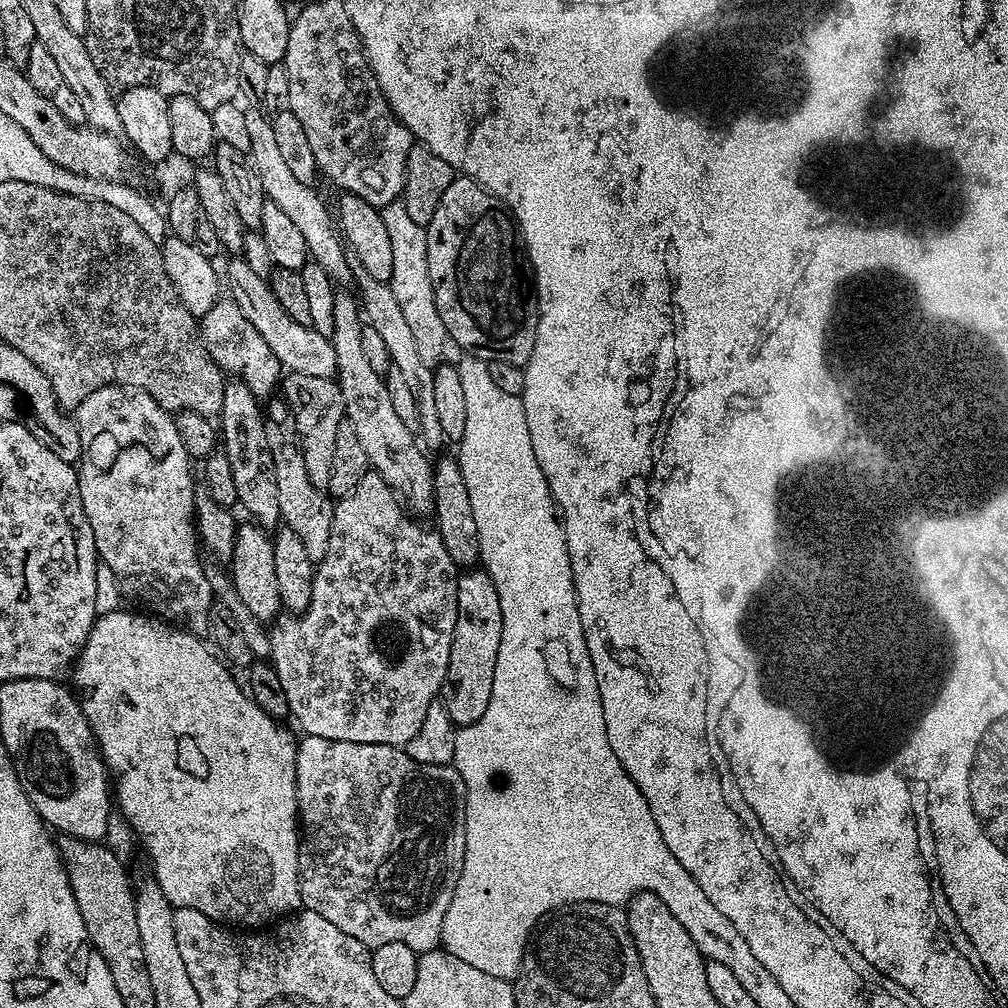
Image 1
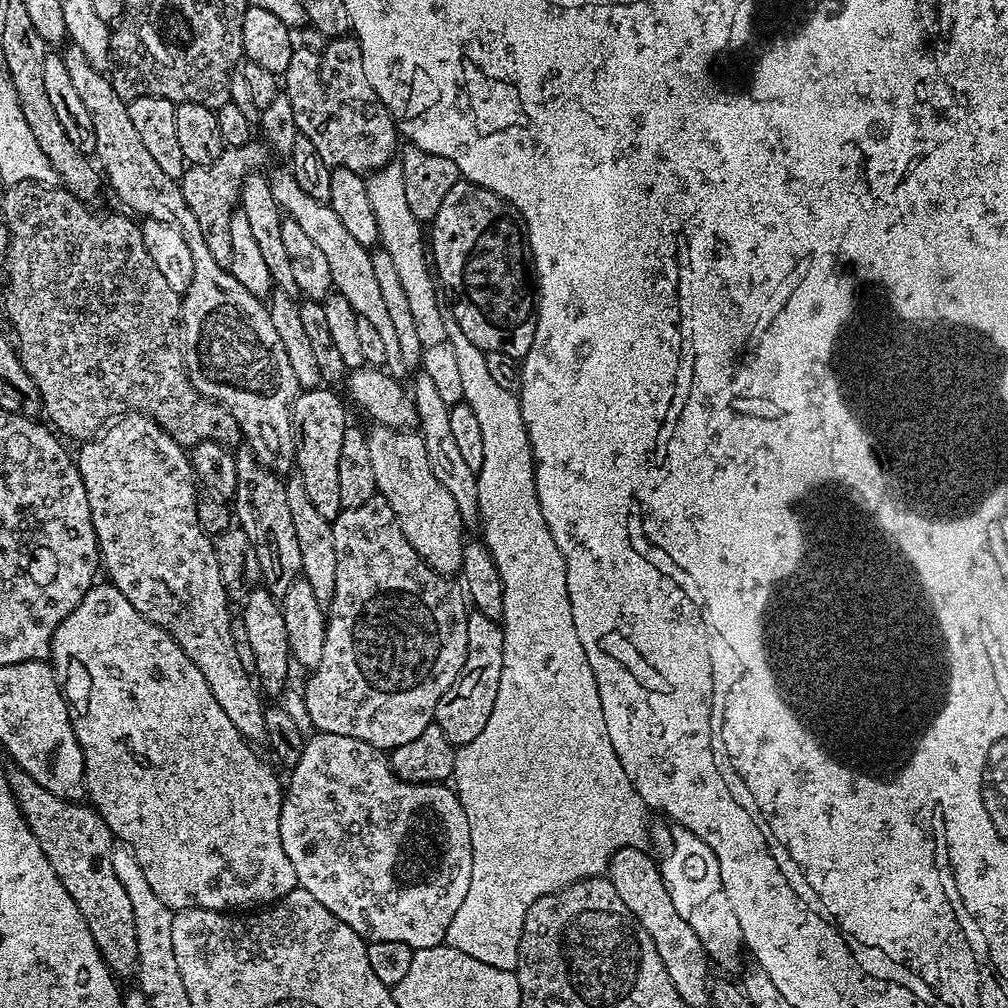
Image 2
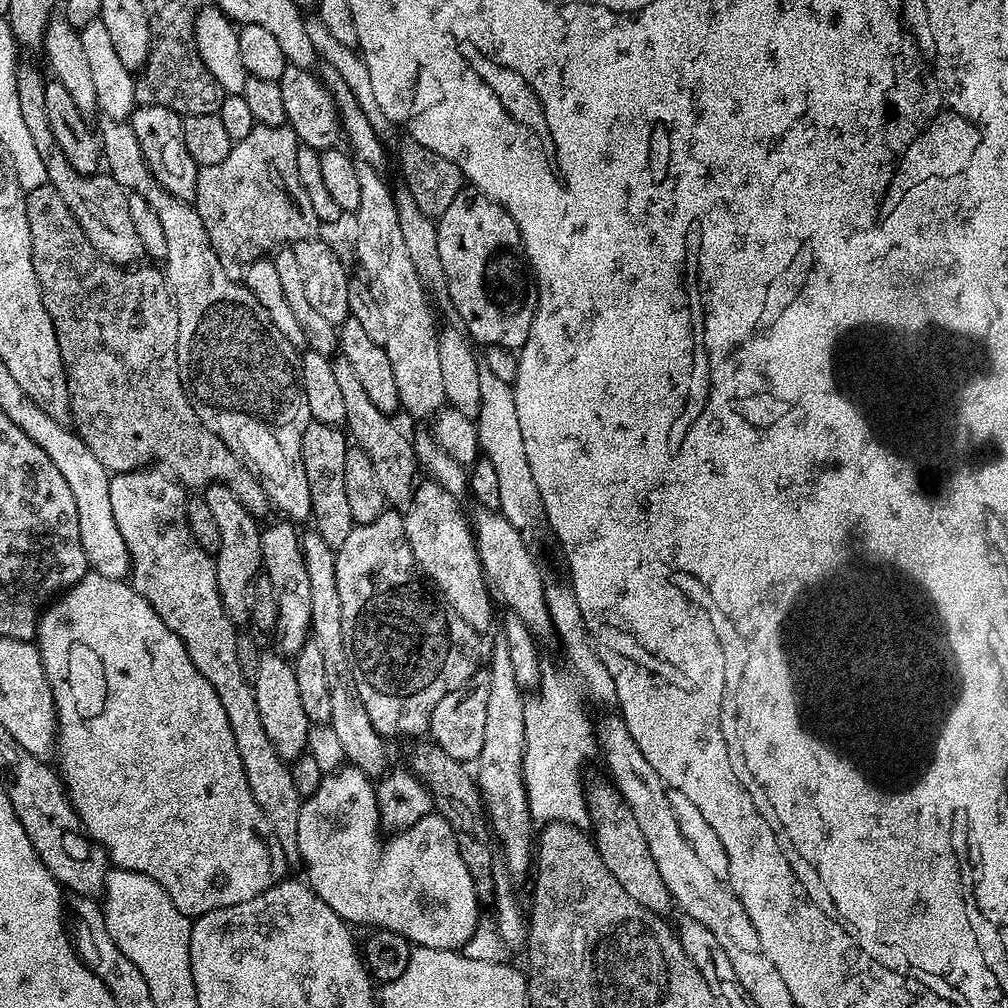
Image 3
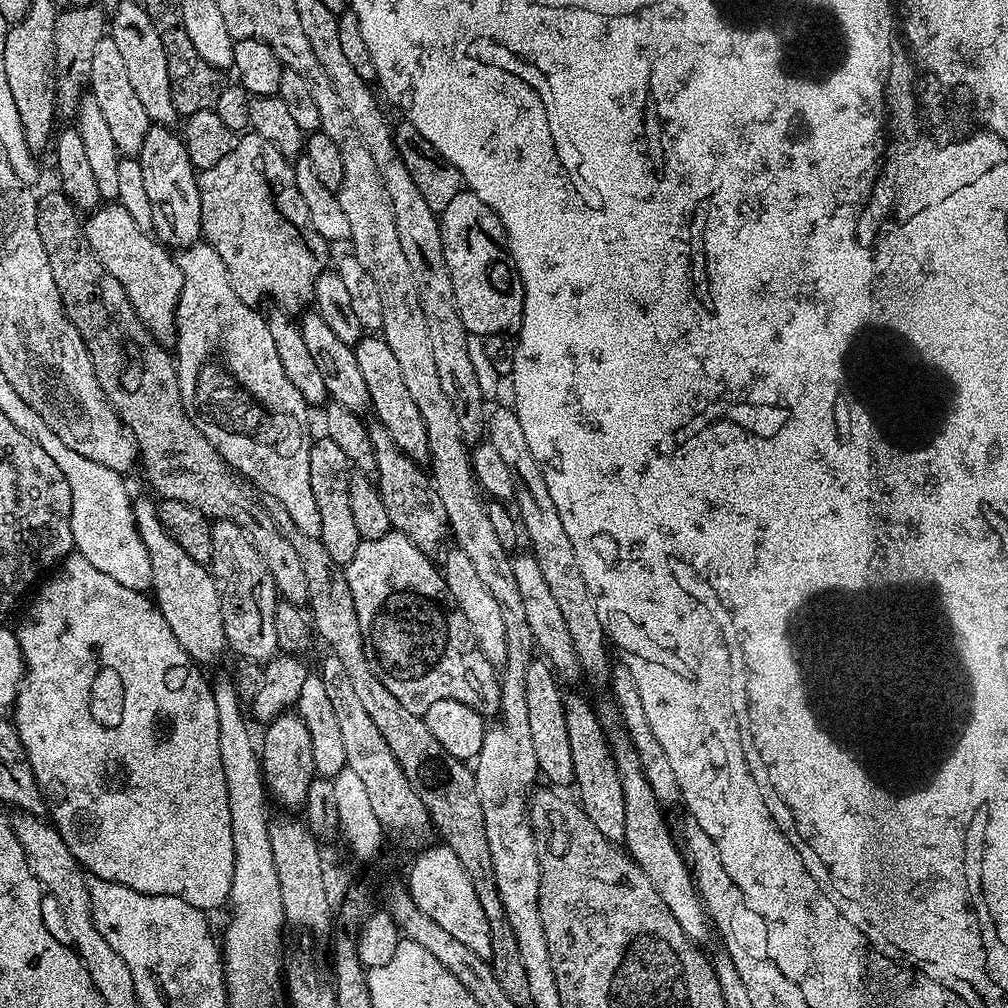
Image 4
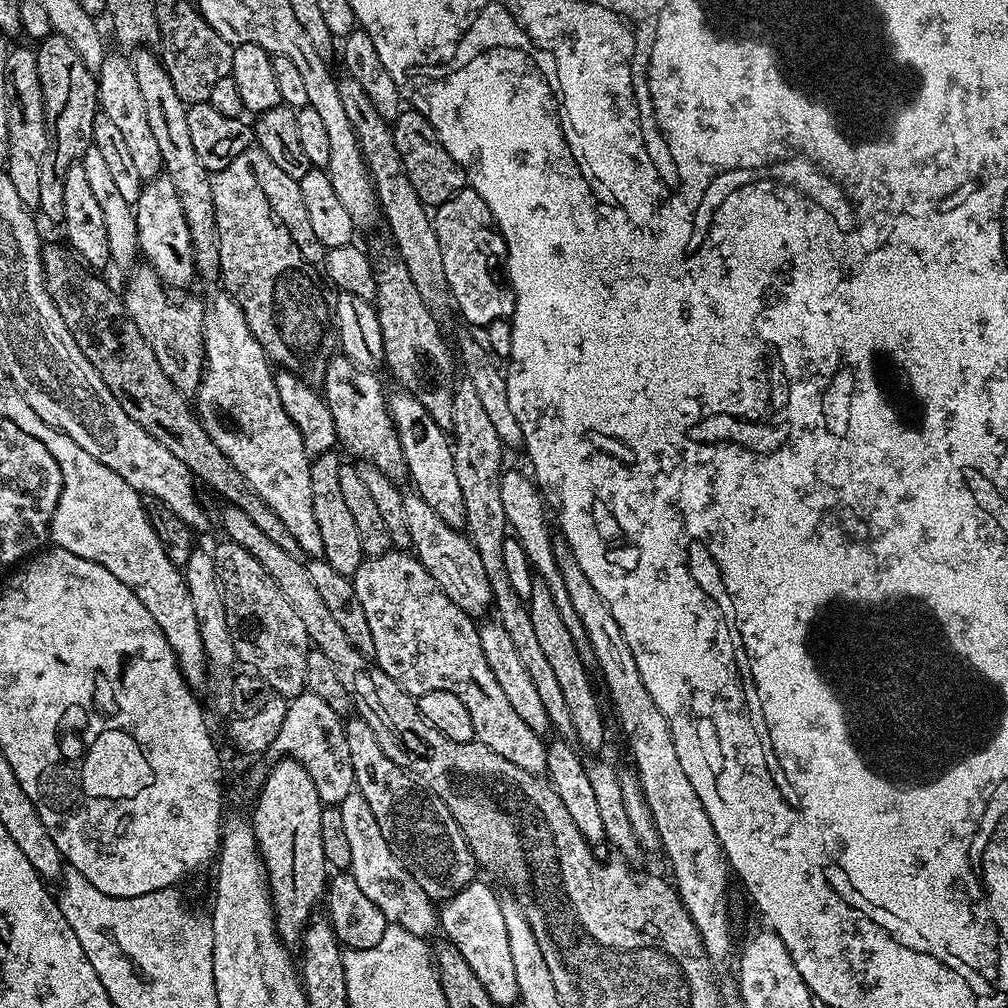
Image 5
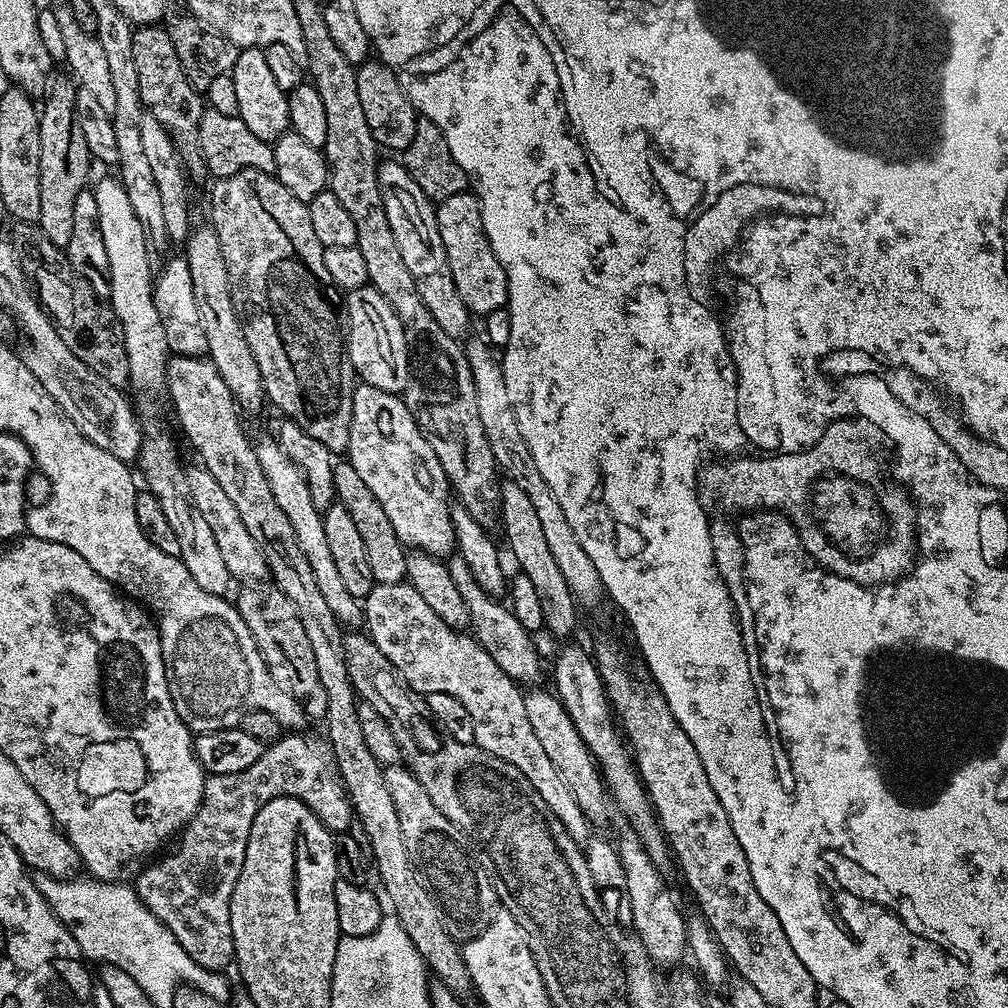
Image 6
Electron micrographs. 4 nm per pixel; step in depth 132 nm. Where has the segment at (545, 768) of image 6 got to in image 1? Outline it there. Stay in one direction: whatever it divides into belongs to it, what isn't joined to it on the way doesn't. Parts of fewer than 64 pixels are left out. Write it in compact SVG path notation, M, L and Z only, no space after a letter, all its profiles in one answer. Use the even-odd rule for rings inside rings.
M374 471L368 473L350 490L350 494L339 497L334 504L334 526L330 526L330 546L326 554L315 565L314 588L310 594L310 606L299 614L280 614L271 621L272 633L268 636L268 648L272 651L270 663L272 669L282 681L282 690L286 690L286 702L291 719L300 723L304 736L330 738L342 742L359 744L385 744L399 748L410 742L414 734L422 727L422 718L426 710L441 695L446 670L450 662L450 646L454 638L454 622L458 618L458 590L456 564L446 554L442 538L431 527L423 528L410 515L409 509L402 503L395 488L391 488L382 477Z

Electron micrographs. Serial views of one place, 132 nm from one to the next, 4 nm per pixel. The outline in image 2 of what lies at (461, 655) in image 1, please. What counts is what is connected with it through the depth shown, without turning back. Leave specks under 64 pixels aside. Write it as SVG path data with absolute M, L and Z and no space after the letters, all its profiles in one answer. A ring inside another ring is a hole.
M475 610L469 611L466 622L466 662L457 678L442 694L442 698L436 707L436 718L434 723L440 727L442 734L450 738L453 746L459 746L466 742L474 742L478 734L482 734L482 729L486 722L490 722L490 710L494 710L494 698L498 698L498 682L502 682L502 650L504 649L504 630L497 621L486 618L486 614Z

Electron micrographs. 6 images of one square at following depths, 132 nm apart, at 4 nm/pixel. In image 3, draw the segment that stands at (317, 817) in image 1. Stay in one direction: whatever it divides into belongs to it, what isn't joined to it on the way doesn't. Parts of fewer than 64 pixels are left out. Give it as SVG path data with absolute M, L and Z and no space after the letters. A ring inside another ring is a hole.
M341 766L325 774L318 790L303 797L298 814L299 863L308 871L308 887L315 890L334 914L351 925L372 924L368 926L373 929L385 928L421 948L463 949L482 919L482 904L476 898L470 870L466 870L466 862L462 862L462 854L458 854L456 831L450 822L439 814L423 816L409 828L389 835L392 837L385 844L376 837L380 831L376 790L370 777L351 766Z

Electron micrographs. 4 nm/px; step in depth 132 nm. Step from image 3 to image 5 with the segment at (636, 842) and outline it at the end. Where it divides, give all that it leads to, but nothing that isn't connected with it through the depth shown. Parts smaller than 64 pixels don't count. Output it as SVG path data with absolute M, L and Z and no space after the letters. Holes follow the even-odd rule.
M533 579L532 593L526 603L530 614L530 623L534 626L538 642L542 646L542 651L546 653L546 659L550 661L555 678L562 689L570 719L574 722L575 743L585 753L587 753L586 751L592 752L588 754L599 753L596 751L604 744L604 712L600 709L596 688L592 685L591 678L588 677L589 665L584 664L583 658L578 654L578 649L574 646L574 641L570 638L570 633L566 630L561 615L558 614L558 607L554 604L554 598L551 597L551 592L544 580Z

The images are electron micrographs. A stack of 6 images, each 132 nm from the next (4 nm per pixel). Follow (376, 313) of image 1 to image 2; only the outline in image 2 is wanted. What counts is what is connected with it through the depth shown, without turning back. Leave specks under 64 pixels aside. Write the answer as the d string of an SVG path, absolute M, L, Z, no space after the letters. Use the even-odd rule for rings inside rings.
M421 371L416 381L410 384L410 395L416 401L416 417L420 437L426 442L426 456L430 458L430 470L438 477L438 482L446 486L447 492L454 494L454 502L458 502L458 514L464 519L465 525L479 525L480 503L478 502L478 482L476 472L466 466L460 449L450 430L449 405L442 400L428 373Z

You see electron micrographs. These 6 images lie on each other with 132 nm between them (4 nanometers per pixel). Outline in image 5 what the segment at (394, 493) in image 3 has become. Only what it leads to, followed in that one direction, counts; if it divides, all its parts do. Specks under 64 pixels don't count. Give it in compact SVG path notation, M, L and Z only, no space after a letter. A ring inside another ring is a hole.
M408 494L404 497L406 524L409 526L412 539L411 551L420 565L434 578L434 582L458 605L467 616L480 618L487 608L493 607L490 582L486 578L486 570L482 566L482 558L478 558L478 550L459 528L446 526L421 496Z

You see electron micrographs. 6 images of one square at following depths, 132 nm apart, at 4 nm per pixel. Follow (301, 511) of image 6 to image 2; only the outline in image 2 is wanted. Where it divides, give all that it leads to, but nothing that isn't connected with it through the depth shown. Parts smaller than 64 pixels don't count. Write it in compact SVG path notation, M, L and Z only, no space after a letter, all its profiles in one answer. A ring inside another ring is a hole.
M69 43L62 55L66 62L66 71L70 74L77 93L82 98L86 110L90 110L90 118L94 122L94 138L96 139L95 159L102 169L103 179L116 191L116 196L133 213L141 212L141 217L149 220L170 222L182 230L182 238L186 238L186 246L190 246L190 254L194 254L194 276L190 286L182 293L180 319L184 338L184 365L188 371L190 382L198 394L216 404L223 406L227 412L234 414L240 427L243 443L252 449L257 460L262 461L271 472L285 474L292 472L296 458L296 433L292 430L292 407L302 389L290 366L289 355L274 330L268 313L269 305L261 297L250 294L238 278L234 278L227 267L214 262L214 254L206 247L202 238L202 230L198 226L198 218L194 218L194 210L186 206L186 198L180 189L180 181L170 178L154 162L153 156L147 152L142 138L138 138L138 130L134 130L134 122L130 122L130 114L125 100L118 98L111 79L105 73L94 70L90 66L86 54L78 50L78 46Z

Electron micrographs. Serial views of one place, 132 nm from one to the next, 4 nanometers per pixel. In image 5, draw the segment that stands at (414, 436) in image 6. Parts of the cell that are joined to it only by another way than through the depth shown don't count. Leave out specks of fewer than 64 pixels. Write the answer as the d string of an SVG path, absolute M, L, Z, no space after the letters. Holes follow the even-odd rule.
M333 355L326 366L322 395L330 406L330 414L334 414L336 438L342 448L344 444L343 451L353 452L356 458L372 463L382 474L400 482L406 476L402 442L398 440L396 427L388 413L386 388L380 385L376 375L375 371L360 367L348 356Z

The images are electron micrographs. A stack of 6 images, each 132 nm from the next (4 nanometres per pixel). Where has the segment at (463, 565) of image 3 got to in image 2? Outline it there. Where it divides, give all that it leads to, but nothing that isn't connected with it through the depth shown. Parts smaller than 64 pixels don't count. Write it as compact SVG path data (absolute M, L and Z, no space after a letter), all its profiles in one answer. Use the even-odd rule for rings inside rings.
M383 426L373 429L368 432L368 445L370 466L374 466L376 491L390 502L402 534L406 534L406 542L414 546L417 554L435 572L441 572L446 577L459 573L463 569L462 550L466 543L463 530L466 525L458 514L458 502L454 502L454 494L447 492L446 486L438 482L434 470L430 470L426 442L416 430Z

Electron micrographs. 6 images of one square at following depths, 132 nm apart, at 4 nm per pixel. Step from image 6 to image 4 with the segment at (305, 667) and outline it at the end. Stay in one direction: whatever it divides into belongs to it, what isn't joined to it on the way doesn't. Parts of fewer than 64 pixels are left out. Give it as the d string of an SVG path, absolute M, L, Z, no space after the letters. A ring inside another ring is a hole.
M218 520L213 523L214 554L210 571L220 595L220 609L224 623L224 638L237 657L267 662L277 655L280 643L274 626L274 610L278 603L276 583L266 570L266 562L254 550L250 538L234 522Z

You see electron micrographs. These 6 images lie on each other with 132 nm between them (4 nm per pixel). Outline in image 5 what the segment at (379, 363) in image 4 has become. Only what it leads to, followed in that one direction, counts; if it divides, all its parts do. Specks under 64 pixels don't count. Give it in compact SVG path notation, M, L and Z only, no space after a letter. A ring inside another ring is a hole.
M406 390L395 391L387 393L388 413L396 427L398 440L402 442L407 475L410 480L412 476L416 483L415 495L421 496L426 506L446 522L446 526L463 529L467 525L466 502L462 500L462 486L458 486L458 474L454 470L453 441L449 433L434 422L426 406L414 398L414 394Z

